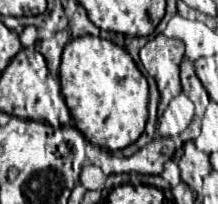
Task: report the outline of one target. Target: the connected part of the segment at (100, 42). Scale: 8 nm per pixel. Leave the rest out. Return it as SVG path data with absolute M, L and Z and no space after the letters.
M93 35L77 37L65 45L59 79L61 93L71 111L75 127L89 143L117 151L139 139L147 121L149 87L147 79L123 47Z

